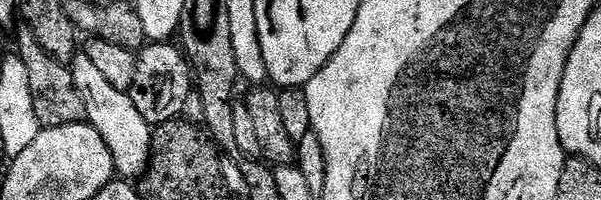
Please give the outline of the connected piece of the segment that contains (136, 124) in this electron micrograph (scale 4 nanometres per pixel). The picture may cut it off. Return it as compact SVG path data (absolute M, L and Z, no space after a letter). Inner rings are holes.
M77 55L69 62L73 83L77 86L77 95L85 102L86 124L94 127L105 139L105 145L113 155L116 174L123 179L138 179L147 170L151 158L151 130L147 120L133 107L130 92L122 93L103 78L103 73L85 55Z

